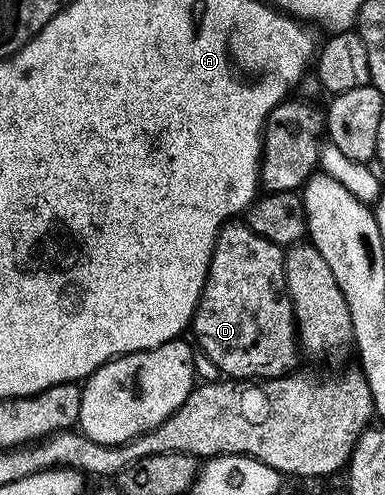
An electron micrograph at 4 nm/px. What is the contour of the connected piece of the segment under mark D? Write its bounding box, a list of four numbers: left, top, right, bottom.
[193,220,297,378]

